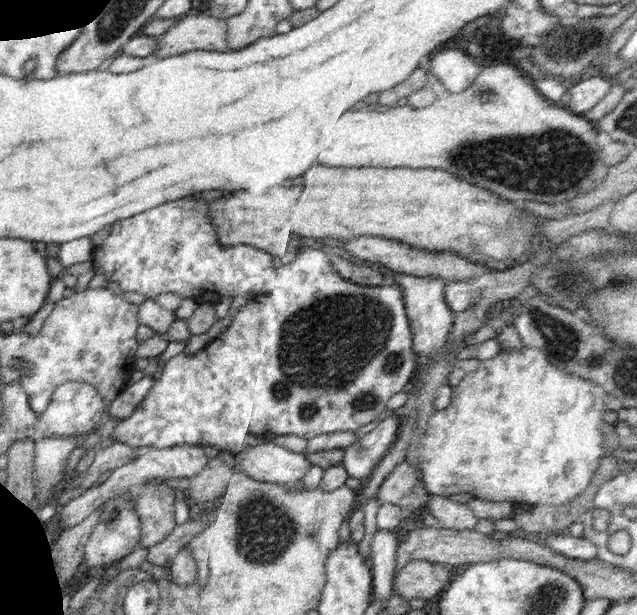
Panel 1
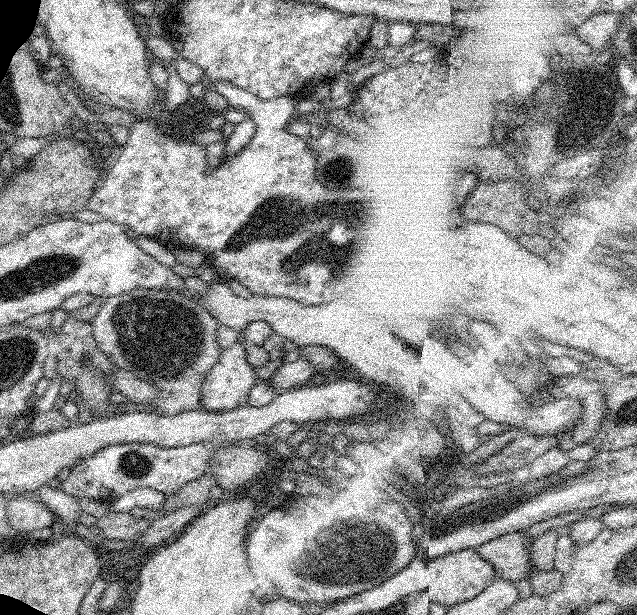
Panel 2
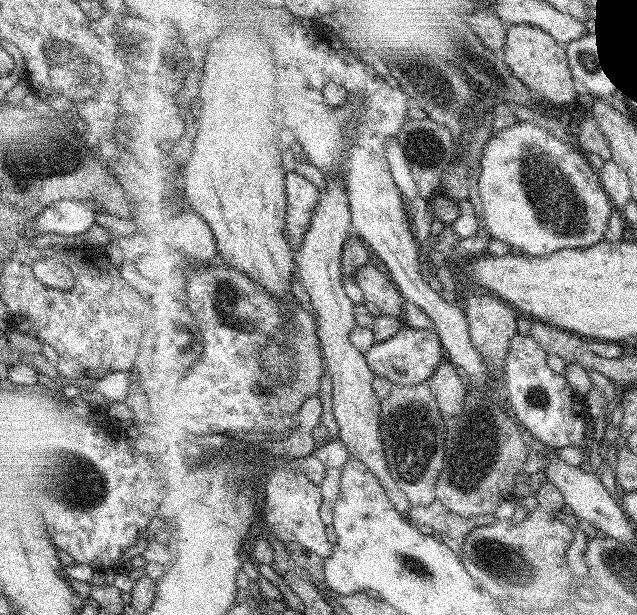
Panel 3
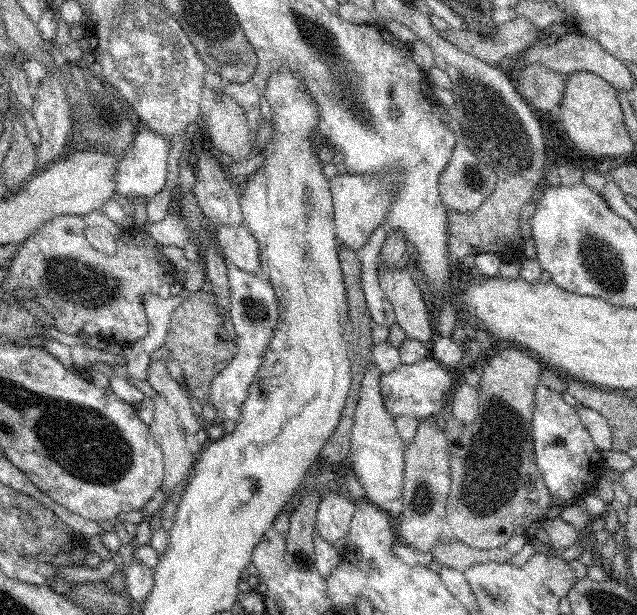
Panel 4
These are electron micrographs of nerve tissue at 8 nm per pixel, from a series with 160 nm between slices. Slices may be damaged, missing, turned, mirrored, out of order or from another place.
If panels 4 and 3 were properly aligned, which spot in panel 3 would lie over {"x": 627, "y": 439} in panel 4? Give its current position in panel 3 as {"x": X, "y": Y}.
{"x": 608, "y": 386}

